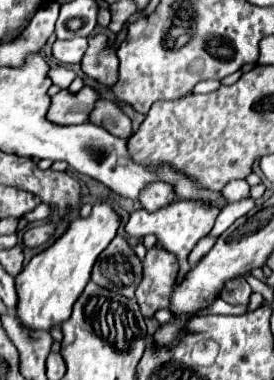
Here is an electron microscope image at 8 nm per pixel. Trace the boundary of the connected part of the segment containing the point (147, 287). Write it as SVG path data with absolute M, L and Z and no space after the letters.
M151 248L143 260L143 280L135 292L143 316L153 316L155 310L167 308L171 292L177 284L177 258L169 250Z

